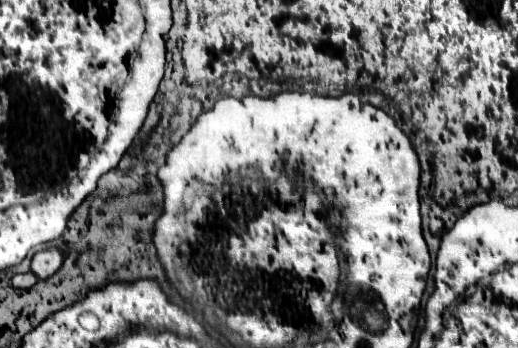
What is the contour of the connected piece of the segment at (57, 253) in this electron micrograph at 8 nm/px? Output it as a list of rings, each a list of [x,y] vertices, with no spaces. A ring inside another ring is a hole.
[[[48,247],[48,249],[38,251],[38,253],[32,257],[30,271],[32,271],[38,279],[48,279],[48,277],[52,277],[52,275],[62,267],[62,261],[64,261],[62,251],[60,251],[58,247]]]

